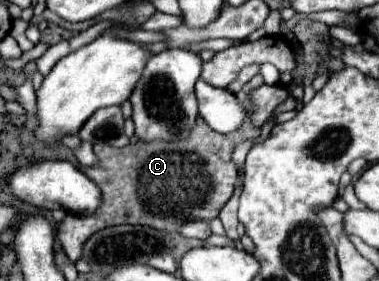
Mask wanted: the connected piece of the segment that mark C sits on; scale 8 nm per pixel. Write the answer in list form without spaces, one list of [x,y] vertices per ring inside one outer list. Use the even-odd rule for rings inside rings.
[[[199,116],[191,136],[177,142],[135,142],[125,148],[111,148],[107,144],[95,144],[93,152],[99,158],[99,166],[81,170],[101,188],[103,204],[93,216],[67,214],[59,224],[57,238],[71,262],[77,262],[83,252],[83,244],[95,232],[117,224],[145,224],[163,230],[177,230],[185,220],[201,218],[213,220],[219,216],[223,204],[231,198],[237,182],[237,168],[231,164],[233,146],[251,138],[251,126],[247,122],[231,132],[219,134],[211,130]]]

